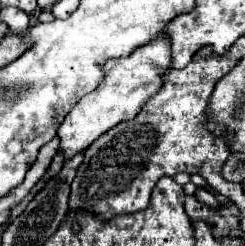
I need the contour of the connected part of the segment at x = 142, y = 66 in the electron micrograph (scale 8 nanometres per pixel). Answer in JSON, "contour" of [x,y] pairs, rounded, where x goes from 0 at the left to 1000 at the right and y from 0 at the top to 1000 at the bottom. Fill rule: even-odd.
{"contour":[[[653,130],[620,171],[555,195],[531,228],[465,236],[457,252],[433,252],[424,325],[400,341],[400,358],[335,390],[245,496],[229,528],[229,553],[245,569],[237,618],[261,642],[302,642],[473,504],[506,488],[539,488],[571,455],[571,439],[596,423],[604,390],[620,390],[620,374],[645,374],[661,301],[694,285],[694,244],[702,244],[694,163],[678,154],[669,130]]]}

